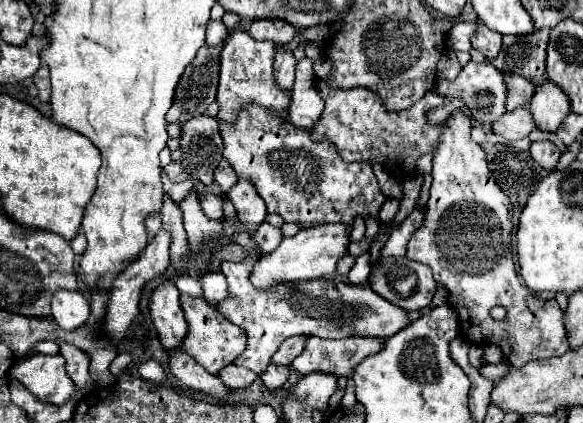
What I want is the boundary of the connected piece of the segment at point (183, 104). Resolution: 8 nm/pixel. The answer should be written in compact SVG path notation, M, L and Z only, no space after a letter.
M219 43L217 47L201 47L195 61L191 61L191 65L187 65L179 85L177 85L177 91L175 91L175 101L173 101L173 107L167 111L167 121L179 121L179 123L185 123L189 121L191 117L197 117L197 115L203 115L205 109L215 101L215 93L217 93L217 65L215 61L219 61L219 49L221 49L223 43Z

